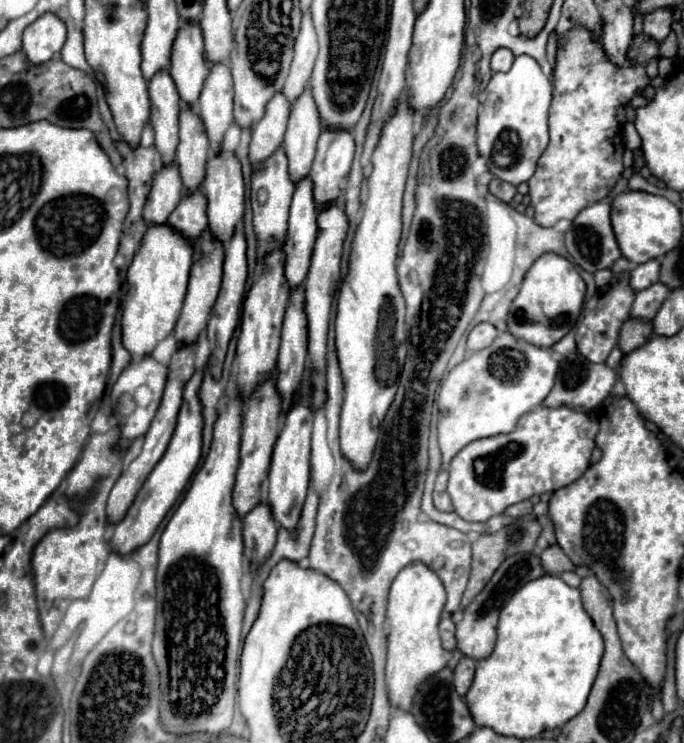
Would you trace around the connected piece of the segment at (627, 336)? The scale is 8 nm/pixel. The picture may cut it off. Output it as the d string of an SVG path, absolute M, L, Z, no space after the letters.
M626 319L620 329L620 349L624 353L630 353L632 349L644 345L652 337L652 321L642 319Z

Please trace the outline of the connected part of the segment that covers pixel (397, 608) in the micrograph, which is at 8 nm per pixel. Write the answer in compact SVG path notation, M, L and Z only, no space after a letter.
M408 565L398 573L392 583L388 599L388 661L386 661L386 687L388 699L394 707L402 711L412 711L414 695L418 687L440 669L444 669L452 657L440 643L438 623L444 609L446 593L442 581L426 565Z

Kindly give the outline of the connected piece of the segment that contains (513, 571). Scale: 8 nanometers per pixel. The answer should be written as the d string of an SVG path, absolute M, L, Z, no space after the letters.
M520 553L520 555L506 557L506 561L496 569L496 573L492 575L492 579L488 581L488 585L464 609L464 619L456 625L458 649L464 655L472 657L472 659L484 659L484 657L488 657L488 653L494 649L494 643L496 643L496 625L498 625L500 609L514 595L514 591L518 591L520 587L524 587L528 581L538 579L540 575L544 575L544 571L542 571L540 557L536 553Z

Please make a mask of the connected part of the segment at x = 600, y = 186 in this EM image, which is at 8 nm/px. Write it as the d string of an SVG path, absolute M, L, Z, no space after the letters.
M584 25L572 27L564 35L564 43L558 47L556 65L554 65L554 99L550 107L550 143L542 157L538 159L536 173L530 177L530 203L534 207L534 221L544 227L556 225L560 219L570 219L580 213L580 209L588 207L590 203L602 201L608 197L620 175L624 173L622 155L624 155L624 141L622 141L622 127L618 123L618 109L626 107L644 87L648 87L650 79L646 75L646 63L658 57L660 43L644 33L634 35L632 43L626 53L626 61L616 65L608 59L602 43L594 39L594 33Z

